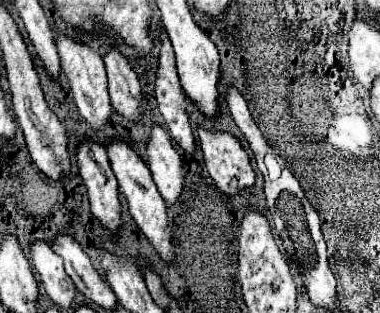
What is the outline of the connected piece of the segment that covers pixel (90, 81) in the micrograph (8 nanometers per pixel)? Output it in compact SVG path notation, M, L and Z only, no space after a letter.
M54 28L56 34L56 46L62 58L62 72L68 76L70 86L72 86L72 94L74 94L74 102L78 106L80 116L86 120L86 124L92 130L100 130L110 122L112 116L112 106L110 106L110 96L108 96L108 82L106 82L106 70L104 70L104 62L100 58L98 52L92 52L88 46L80 44L80 42L72 42L70 38L66 38L64 34L60 34Z

